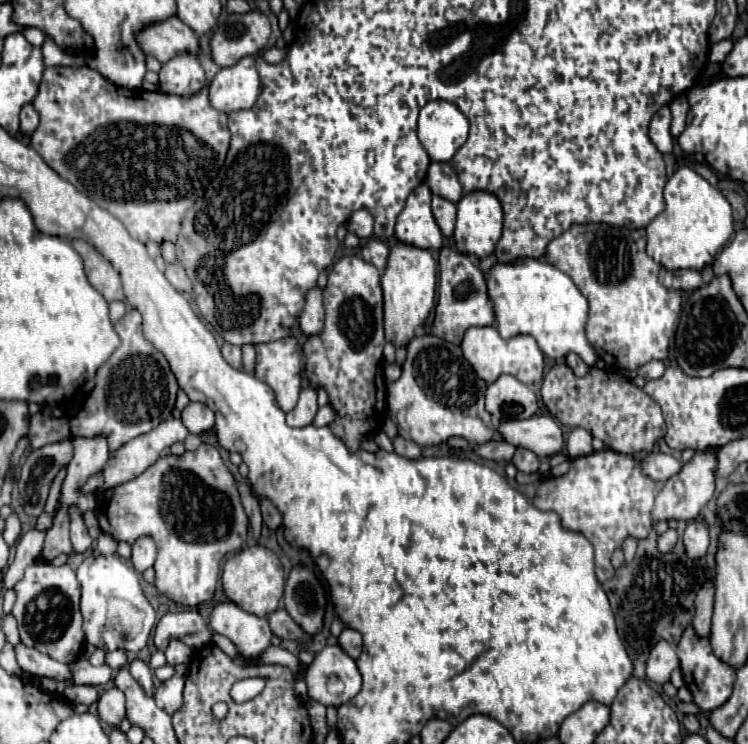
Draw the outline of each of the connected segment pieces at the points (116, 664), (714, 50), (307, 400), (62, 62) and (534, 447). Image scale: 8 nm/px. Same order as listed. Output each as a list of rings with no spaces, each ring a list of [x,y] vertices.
[[[112,651],[112,653],[106,653],[106,663],[110,665],[110,669],[118,671],[128,665],[128,659],[126,659],[124,651]]]
[[[730,39],[712,45],[712,47],[710,47],[710,61],[712,61],[712,63],[722,63],[722,61],[726,59],[726,55],[730,53],[730,49],[732,49],[732,41],[730,41]]]
[[[304,387],[298,399],[298,405],[286,413],[286,423],[290,427],[306,427],[312,423],[314,415],[318,411],[318,403],[316,403],[316,389],[314,387]]]
[[[48,37],[44,41],[44,47],[42,47],[42,55],[44,55],[44,65],[46,67],[66,67],[66,65],[84,65],[82,59],[78,57],[72,57],[72,55],[66,55],[62,49],[56,47],[56,43]]]
[[[534,415],[530,419],[512,419],[498,425],[498,433],[514,447],[534,451],[538,457],[552,457],[562,451],[564,439],[554,417]]]

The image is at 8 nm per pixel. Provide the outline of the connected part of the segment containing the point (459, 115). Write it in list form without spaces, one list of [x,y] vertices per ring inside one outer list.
[[[430,101],[418,119],[418,137],[432,161],[450,161],[466,143],[470,123],[466,115],[448,101]]]

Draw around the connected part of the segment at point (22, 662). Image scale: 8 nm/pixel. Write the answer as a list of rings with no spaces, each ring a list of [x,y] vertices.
[[[20,643],[16,647],[16,659],[18,659],[18,665],[34,677],[50,677],[50,679],[62,681],[66,685],[74,685],[70,665],[60,663],[60,661],[56,661],[36,649],[30,649]]]

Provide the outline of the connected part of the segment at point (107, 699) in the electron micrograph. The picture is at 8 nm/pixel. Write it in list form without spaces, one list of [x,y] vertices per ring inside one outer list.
[[[112,687],[100,695],[98,715],[106,725],[120,725],[126,717],[126,699],[118,687]]]

